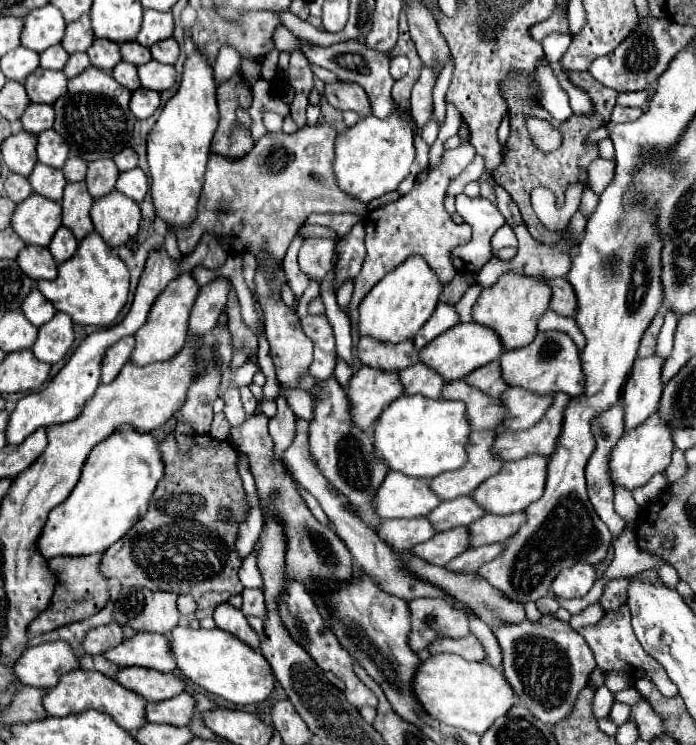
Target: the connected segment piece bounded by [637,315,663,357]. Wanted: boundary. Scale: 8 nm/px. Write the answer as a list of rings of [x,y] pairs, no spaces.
[[[657,315],[657,317],[651,321],[651,325],[647,327],[647,331],[645,331],[643,339],[641,339],[639,353],[637,353],[639,357],[649,357],[649,355],[653,355],[653,351],[655,351],[655,341],[657,341],[657,335],[659,335],[661,325],[663,325],[663,315]]]

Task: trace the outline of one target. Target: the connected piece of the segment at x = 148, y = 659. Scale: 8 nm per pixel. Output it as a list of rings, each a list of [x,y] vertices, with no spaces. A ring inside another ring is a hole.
[[[137,633],[121,645],[103,653],[105,659],[121,667],[147,667],[161,673],[175,671],[175,661],[169,651],[169,639],[157,633]]]

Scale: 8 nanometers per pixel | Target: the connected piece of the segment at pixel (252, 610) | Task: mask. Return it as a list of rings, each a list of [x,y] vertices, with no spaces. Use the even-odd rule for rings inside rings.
[[[243,589],[243,615],[255,615],[255,617],[265,617],[265,601],[263,601],[263,591],[261,589]]]

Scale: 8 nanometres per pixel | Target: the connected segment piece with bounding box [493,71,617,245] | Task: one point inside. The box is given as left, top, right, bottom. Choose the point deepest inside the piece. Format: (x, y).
(524, 168)

